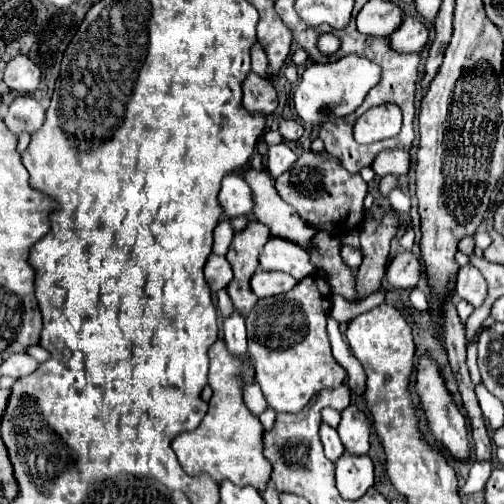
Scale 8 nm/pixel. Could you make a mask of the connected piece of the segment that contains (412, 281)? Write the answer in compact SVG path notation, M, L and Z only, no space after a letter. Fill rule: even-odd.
M404 252L394 256L394 260L386 268L386 284L388 288L414 288L420 278L420 262L412 252Z

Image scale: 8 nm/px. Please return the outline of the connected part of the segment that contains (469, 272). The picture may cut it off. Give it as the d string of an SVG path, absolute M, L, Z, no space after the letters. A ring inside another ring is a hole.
M468 264L458 270L456 276L456 294L464 300L468 300L472 306L480 306L486 298L486 280L478 272L476 266Z

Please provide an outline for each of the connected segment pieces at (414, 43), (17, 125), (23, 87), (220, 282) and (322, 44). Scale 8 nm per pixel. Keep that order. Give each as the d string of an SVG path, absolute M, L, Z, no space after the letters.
M408 16L402 26L390 34L390 46L396 52L420 52L428 44L430 30L418 16Z
M18 96L8 108L4 122L10 132L20 136L22 132L34 134L44 124L44 106L32 96Z
M16 56L4 70L4 82L18 94L32 94L40 84L40 68L28 56Z
M210 254L206 266L204 266L204 276L212 292L218 292L220 288L226 288L228 282L232 280L232 268L224 256Z
M332 33L321 34L317 43L319 50L324 54L333 54L340 45L340 39Z

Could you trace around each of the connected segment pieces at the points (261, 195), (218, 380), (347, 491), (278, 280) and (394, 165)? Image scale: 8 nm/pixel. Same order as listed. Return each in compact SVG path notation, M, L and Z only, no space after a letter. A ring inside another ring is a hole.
M248 170L244 180L252 190L254 216L258 222L268 226L272 236L280 236L308 248L308 240L316 234L316 230L306 226L306 222L302 222L302 218L298 218L298 214L290 208L290 204L278 196L272 178L260 170Z
M216 340L208 352L208 358L208 386L212 388L208 412L196 430L182 432L174 438L172 450L176 452L180 466L190 476L206 472L214 478L214 482L230 480L236 486L254 486L258 492L262 492L270 478L272 466L270 460L262 454L264 428L244 404L244 386L254 384L254 366L242 366L238 358L226 350L222 340Z
M344 452L336 462L336 488L342 498L358 500L374 484L374 466L370 456Z
M258 270L252 276L252 290L254 290L254 294L258 298L266 298L266 296L276 296L280 292L288 292L294 284L296 284L296 278L290 278L290 274L282 274L282 272Z
M382 150L370 166L376 172L376 176L383 177L387 174L406 176L412 162L410 162L410 154L404 150Z

